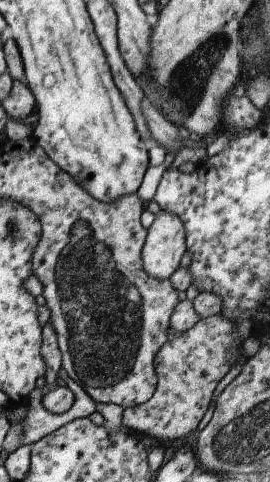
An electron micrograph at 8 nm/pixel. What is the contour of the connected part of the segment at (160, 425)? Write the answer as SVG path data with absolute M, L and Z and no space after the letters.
M218 314L209 316L199 320L191 329L188 329L184 334L165 342L162 348L155 356L155 371L157 374L157 385L153 397L142 403L130 408L124 408L122 415L122 427L128 431L141 434L143 437L151 435L159 440L159 443L167 445L171 439L183 439L185 435L189 435L193 429L197 429L199 421L209 403L211 397L215 393L215 387L219 385L219 381L231 371L236 360L240 357L242 351L238 348L243 339L239 336L236 325L231 320L227 320L225 316Z

